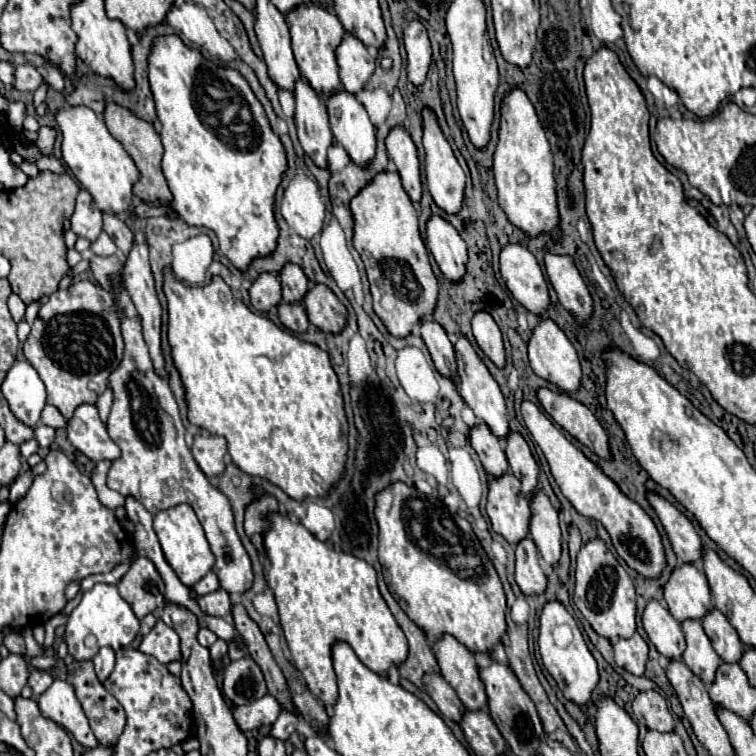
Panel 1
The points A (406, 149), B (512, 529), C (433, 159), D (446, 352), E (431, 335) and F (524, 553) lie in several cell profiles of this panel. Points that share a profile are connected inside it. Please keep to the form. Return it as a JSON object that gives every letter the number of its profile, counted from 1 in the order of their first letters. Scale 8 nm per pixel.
{"A":1,"B":2,"C":3,"D":4,"E":4,"F":5}

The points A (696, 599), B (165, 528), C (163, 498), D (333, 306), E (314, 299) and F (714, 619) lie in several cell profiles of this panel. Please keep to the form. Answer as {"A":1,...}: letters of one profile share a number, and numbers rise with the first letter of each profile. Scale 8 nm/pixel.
{"A":1,"B":2,"C":3,"D":4,"E":4,"F":5}

